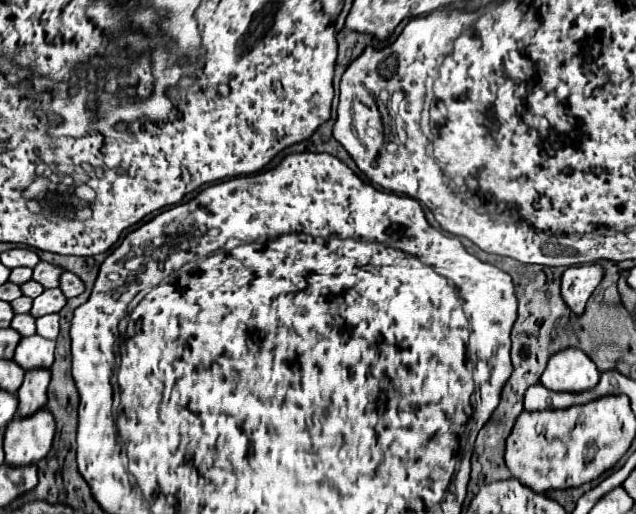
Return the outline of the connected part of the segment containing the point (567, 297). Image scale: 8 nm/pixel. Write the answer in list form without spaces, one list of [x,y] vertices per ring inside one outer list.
[[[599,265],[565,269],[561,277],[561,297],[575,315],[581,315],[585,311],[585,303],[591,297],[593,289],[599,285],[601,277],[603,269]]]

